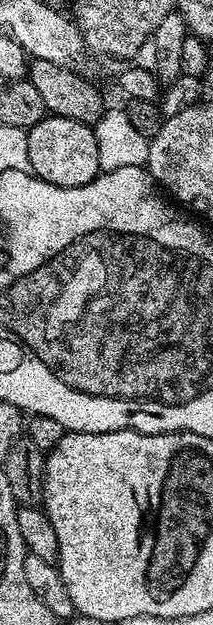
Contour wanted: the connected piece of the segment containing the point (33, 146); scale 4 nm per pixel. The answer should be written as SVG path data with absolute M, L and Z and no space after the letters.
M55 114L41 118L28 127L28 131L27 153L31 156L31 171L37 177L56 186L75 188L95 180L102 173L94 127Z

